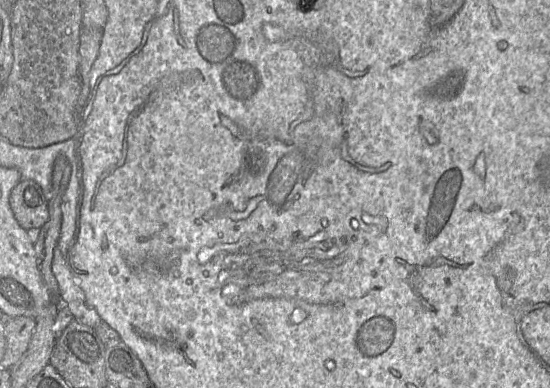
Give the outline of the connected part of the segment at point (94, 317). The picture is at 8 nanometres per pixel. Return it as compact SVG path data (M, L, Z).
M58 246L54 249L52 272L58 282L59 300L69 308L74 319L92 328L103 321L96 310L88 304L83 290L70 272Z

